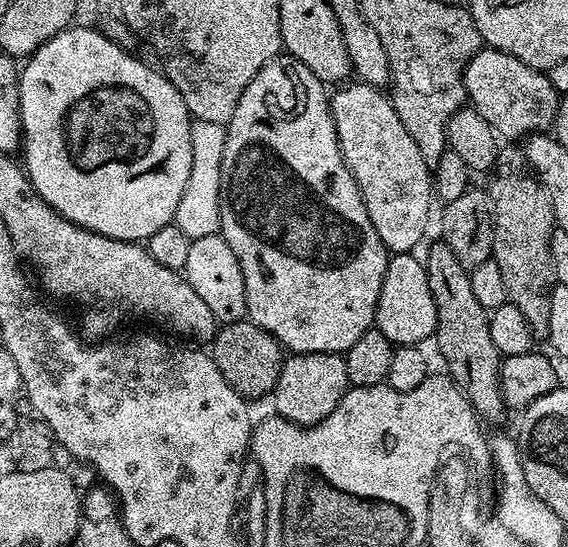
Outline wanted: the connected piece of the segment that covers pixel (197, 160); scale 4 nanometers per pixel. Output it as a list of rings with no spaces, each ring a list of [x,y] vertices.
[[[194,120],[190,126],[192,138],[192,174],[188,174],[188,186],[180,206],[176,206],[174,224],[188,234],[190,241],[215,235],[220,229],[220,162],[224,162],[224,138],[226,125]]]

